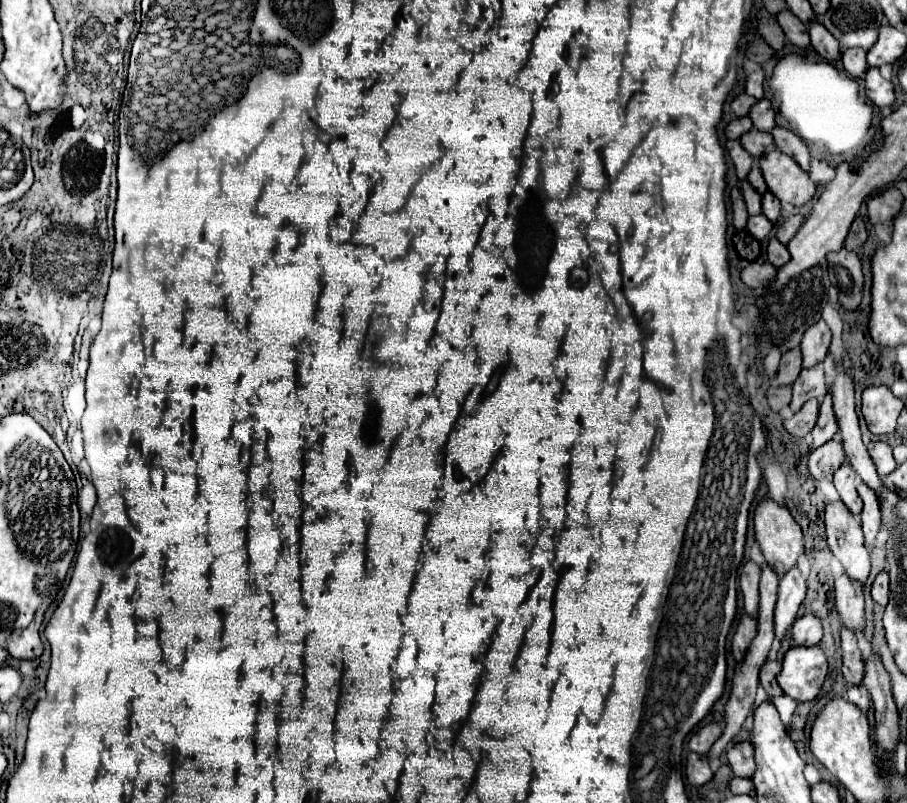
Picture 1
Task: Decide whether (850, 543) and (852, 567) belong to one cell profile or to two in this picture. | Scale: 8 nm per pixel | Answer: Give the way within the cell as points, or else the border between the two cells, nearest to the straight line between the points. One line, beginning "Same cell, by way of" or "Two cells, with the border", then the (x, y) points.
Same cell, by way of (853, 555)

